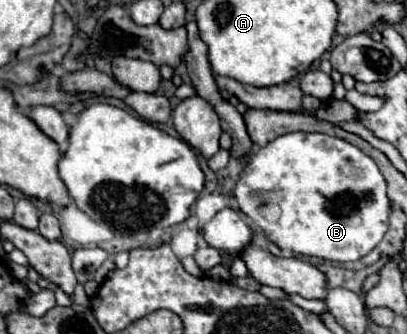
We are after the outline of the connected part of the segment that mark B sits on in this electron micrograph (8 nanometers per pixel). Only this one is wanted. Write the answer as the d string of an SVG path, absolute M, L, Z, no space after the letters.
M287 133L261 147L241 171L233 195L239 209L277 247L303 257L319 257L335 263L357 261L379 245L389 227L391 201L375 161L359 147L325 133Z

